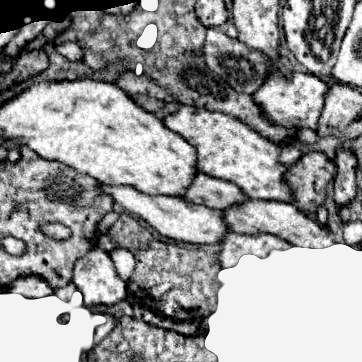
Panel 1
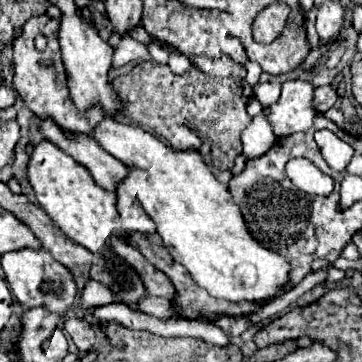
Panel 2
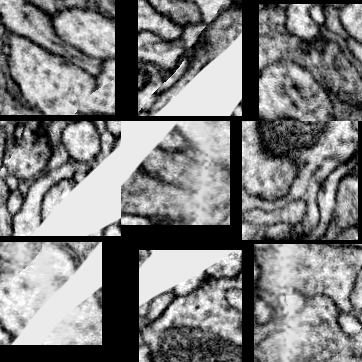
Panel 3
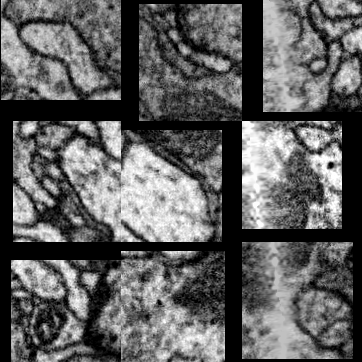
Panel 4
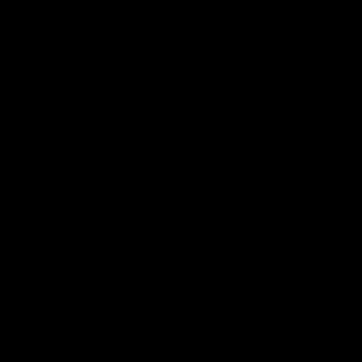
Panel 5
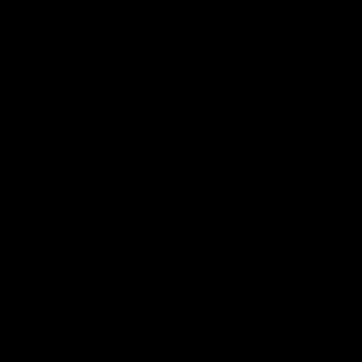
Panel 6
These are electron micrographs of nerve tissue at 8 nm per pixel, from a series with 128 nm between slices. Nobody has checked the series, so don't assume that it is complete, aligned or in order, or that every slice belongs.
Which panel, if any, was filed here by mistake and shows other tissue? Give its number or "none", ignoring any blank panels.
none

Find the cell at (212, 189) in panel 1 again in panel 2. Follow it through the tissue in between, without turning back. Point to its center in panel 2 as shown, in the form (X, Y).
(108, 172)

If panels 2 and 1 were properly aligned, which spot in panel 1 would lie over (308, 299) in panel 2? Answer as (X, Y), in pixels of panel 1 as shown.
(8, 118)

